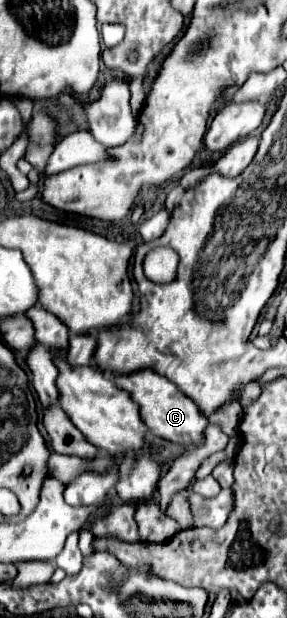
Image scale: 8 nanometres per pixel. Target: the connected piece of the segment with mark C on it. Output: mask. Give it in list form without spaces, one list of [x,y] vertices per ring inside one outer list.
[[[144,369],[132,375],[118,377],[116,385],[134,395],[134,401],[138,401],[140,405],[142,419],[146,419],[146,425],[150,427],[152,435],[180,445],[200,445],[204,441],[204,429],[208,425],[208,417],[202,415],[198,405],[164,375],[158,375],[152,369]]]

